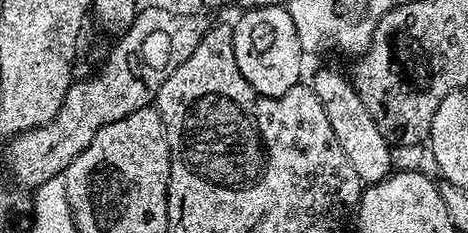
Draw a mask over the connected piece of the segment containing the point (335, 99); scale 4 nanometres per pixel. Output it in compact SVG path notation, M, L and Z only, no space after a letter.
M319 69L315 73L313 88L317 99L321 99L321 107L325 107L325 115L329 115L329 123L333 127L333 133L337 135L337 143L341 143L341 151L349 155L349 163L353 166L353 171L357 171L364 186L376 185L377 182L390 177L393 172L392 142L387 140L381 127L377 127L365 103L361 103L361 95L357 95L350 76L344 72L338 73L335 69Z

